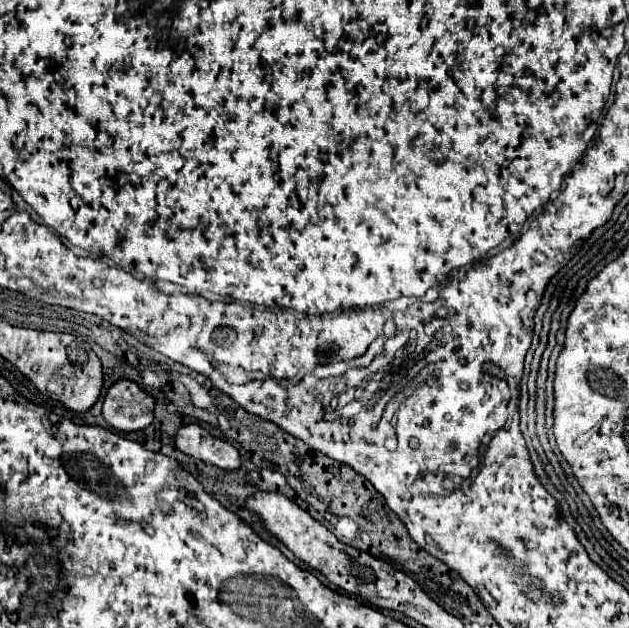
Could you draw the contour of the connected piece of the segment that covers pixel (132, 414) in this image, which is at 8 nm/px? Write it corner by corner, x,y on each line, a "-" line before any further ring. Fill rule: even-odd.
120,379
108,389
102,405
102,415
108,425
118,431
142,431
154,419
154,405
154,397
143,391
138,383

